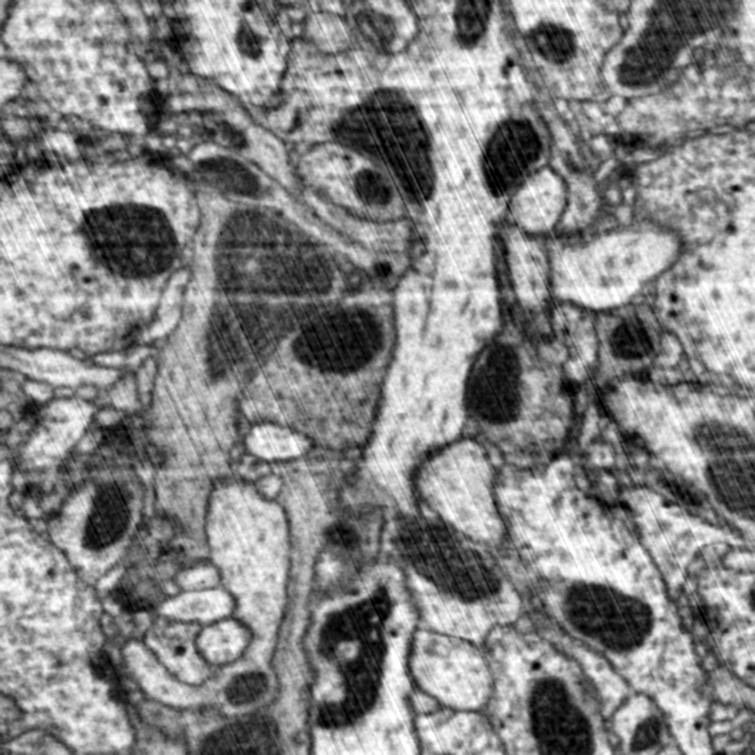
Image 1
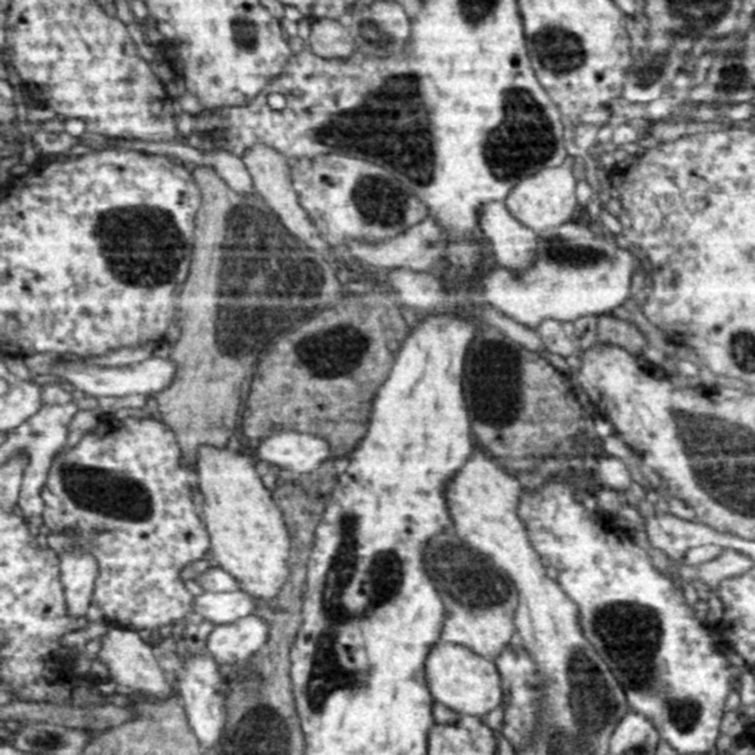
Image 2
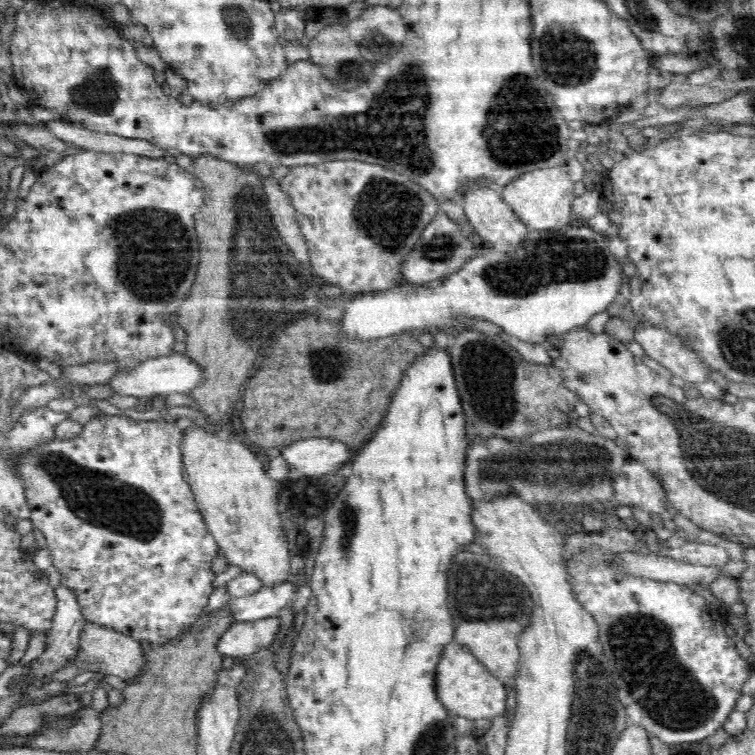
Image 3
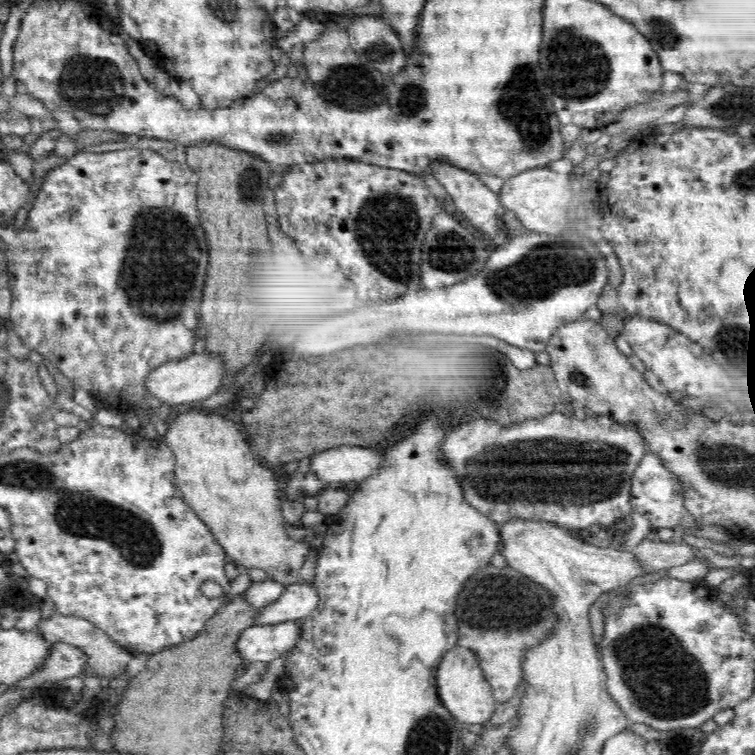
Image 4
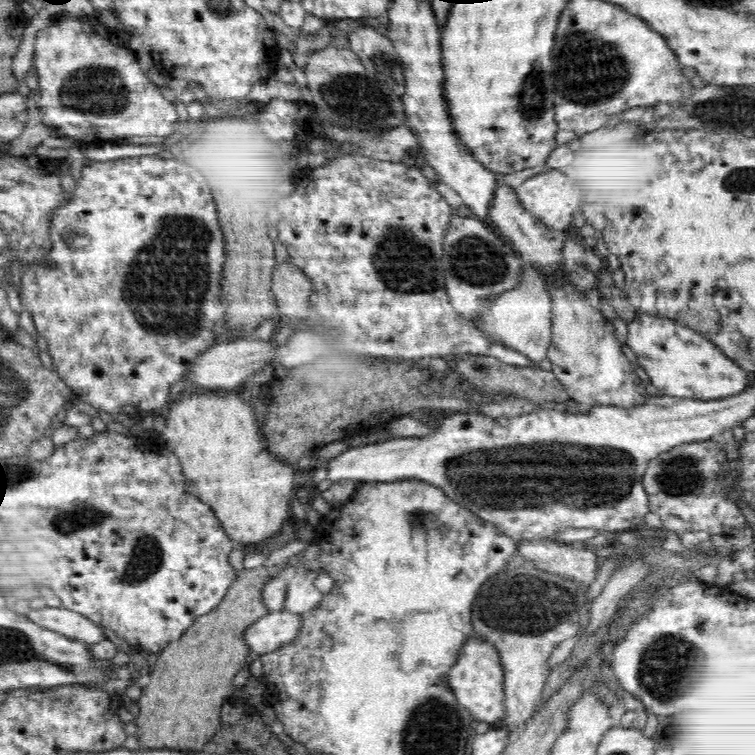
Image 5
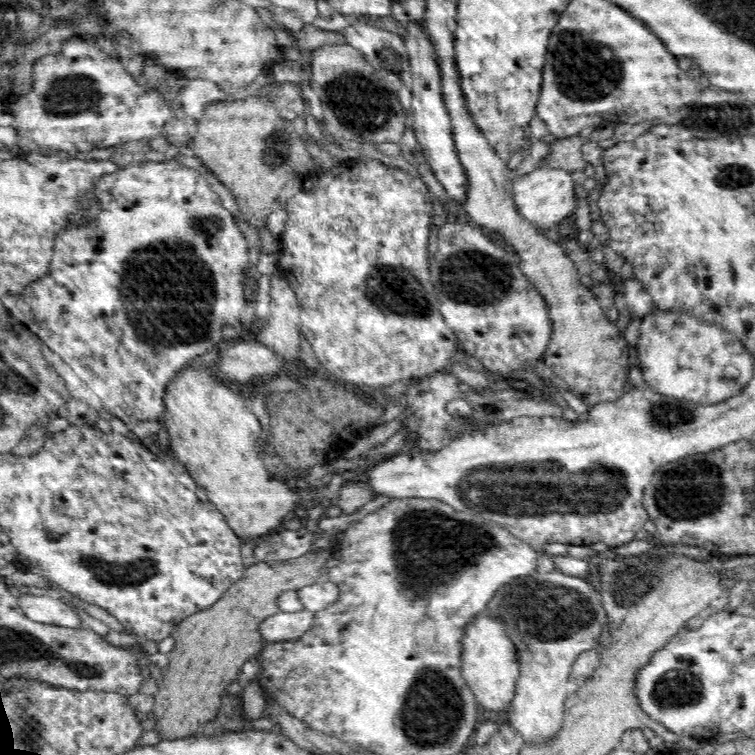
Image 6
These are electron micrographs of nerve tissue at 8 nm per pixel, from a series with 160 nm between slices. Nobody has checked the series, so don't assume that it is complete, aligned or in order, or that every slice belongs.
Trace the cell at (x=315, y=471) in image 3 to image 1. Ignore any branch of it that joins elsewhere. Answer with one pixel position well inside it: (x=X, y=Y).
(x=267, y=441)

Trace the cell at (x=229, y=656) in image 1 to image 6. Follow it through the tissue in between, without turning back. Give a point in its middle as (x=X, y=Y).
(x=284, y=626)

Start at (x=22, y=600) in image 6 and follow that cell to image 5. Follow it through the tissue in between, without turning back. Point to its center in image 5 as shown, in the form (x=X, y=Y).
(x=61, y=620)

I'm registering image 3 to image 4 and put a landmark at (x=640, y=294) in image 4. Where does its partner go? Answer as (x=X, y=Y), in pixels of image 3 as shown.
(x=643, y=292)

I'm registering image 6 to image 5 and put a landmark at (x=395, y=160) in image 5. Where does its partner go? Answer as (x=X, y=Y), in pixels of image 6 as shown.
(x=393, y=157)

